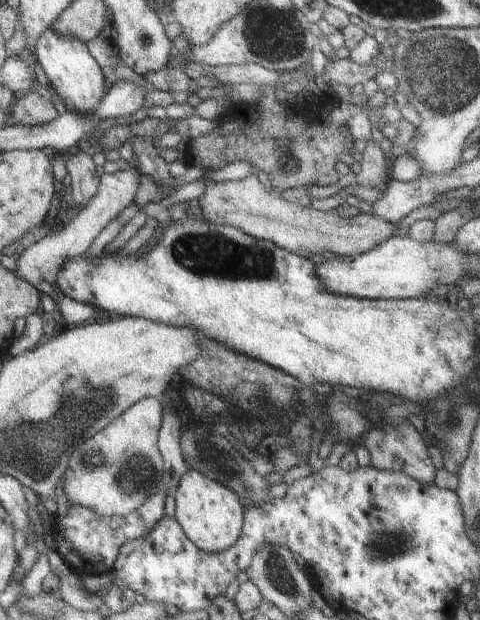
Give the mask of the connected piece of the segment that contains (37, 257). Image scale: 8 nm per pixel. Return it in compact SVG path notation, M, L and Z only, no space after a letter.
M133 159L128 162L131 169L118 171L114 174L100 174L99 189L96 195L84 205L82 211L78 211L70 221L59 224L56 231L52 230L40 241L24 249L24 253L16 256L16 274L27 280L32 286L40 289L42 280L55 284L56 277L62 263L70 257L82 255L90 247L90 244L100 234L102 229L122 213L122 211L134 204L136 189L138 189L138 179L142 173L135 167Z

